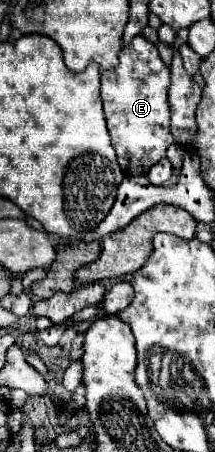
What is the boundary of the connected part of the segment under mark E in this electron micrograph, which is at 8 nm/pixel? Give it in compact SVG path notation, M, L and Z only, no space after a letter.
M138 34L128 46L122 46L116 70L102 72L100 78L104 114L112 146L118 154L118 164L126 174L148 174L148 170L166 156L166 148L174 142L166 100L170 68L162 62L156 46Z

